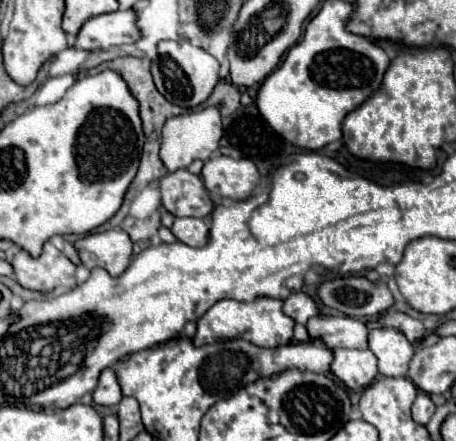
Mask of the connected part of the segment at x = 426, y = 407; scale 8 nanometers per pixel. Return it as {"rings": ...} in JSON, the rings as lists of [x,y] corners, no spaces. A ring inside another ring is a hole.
{"rings":[[[419,393],[417,399],[413,401],[413,407],[411,407],[411,413],[413,413],[413,419],[421,425],[427,425],[431,415],[435,413],[435,403],[429,399],[429,395],[425,393]]]}

